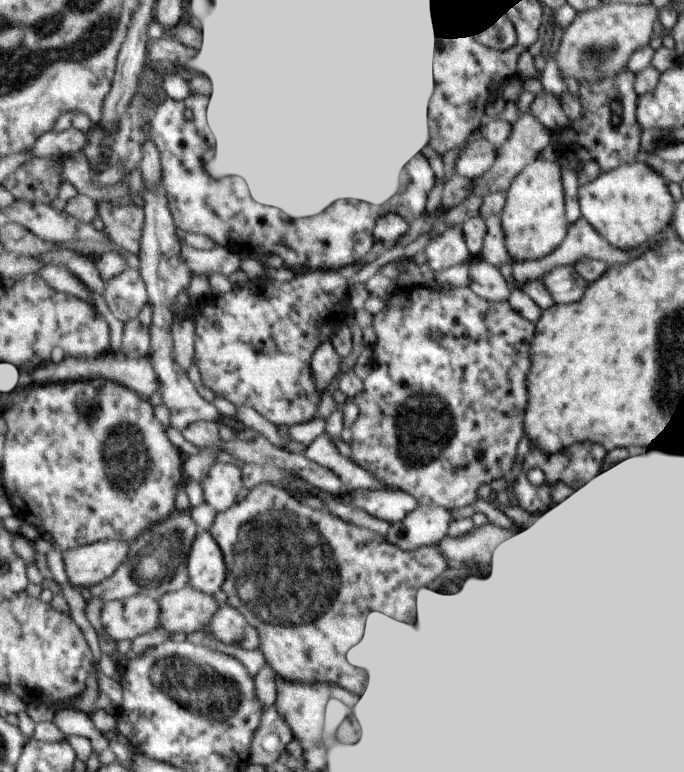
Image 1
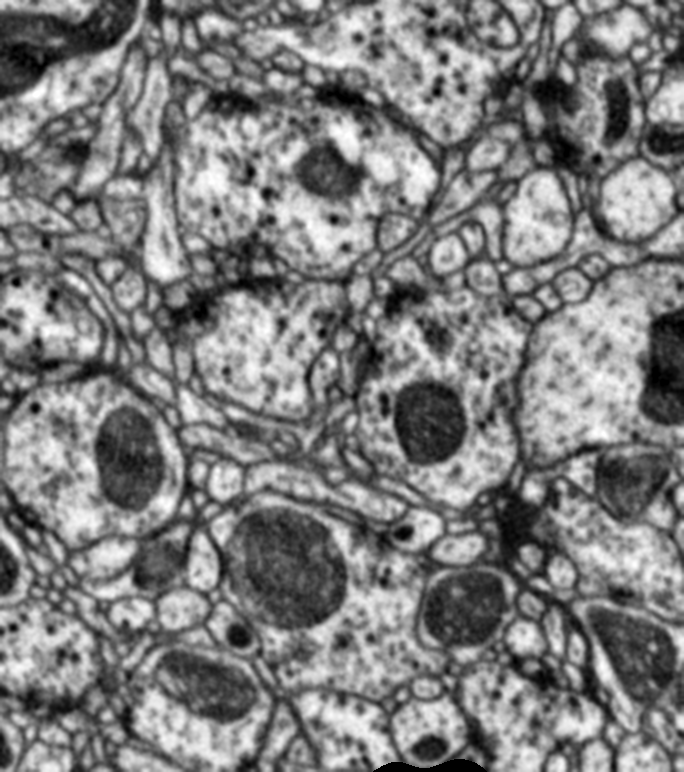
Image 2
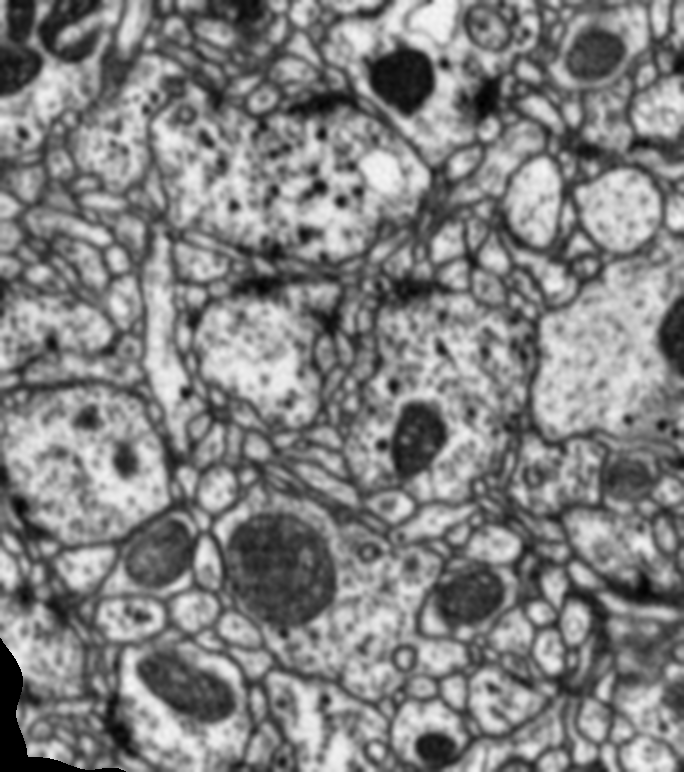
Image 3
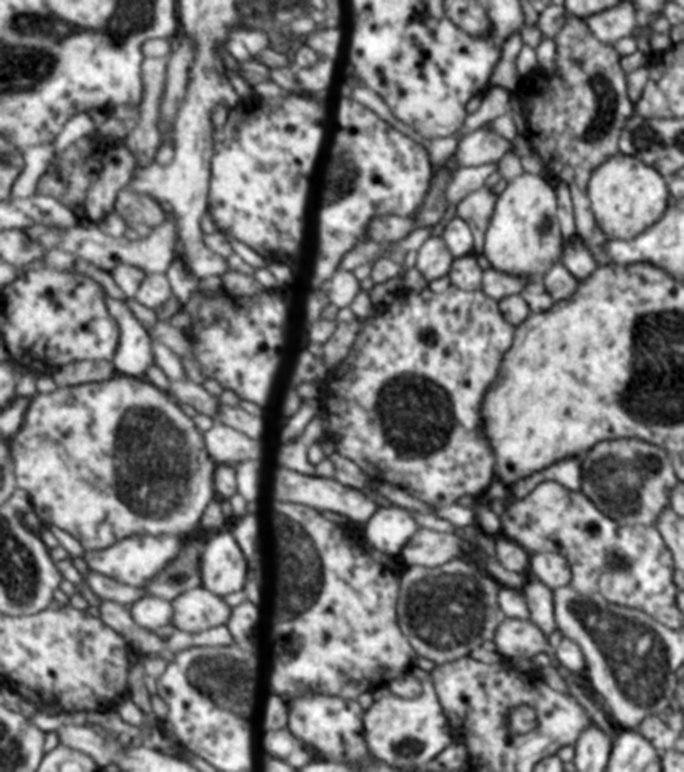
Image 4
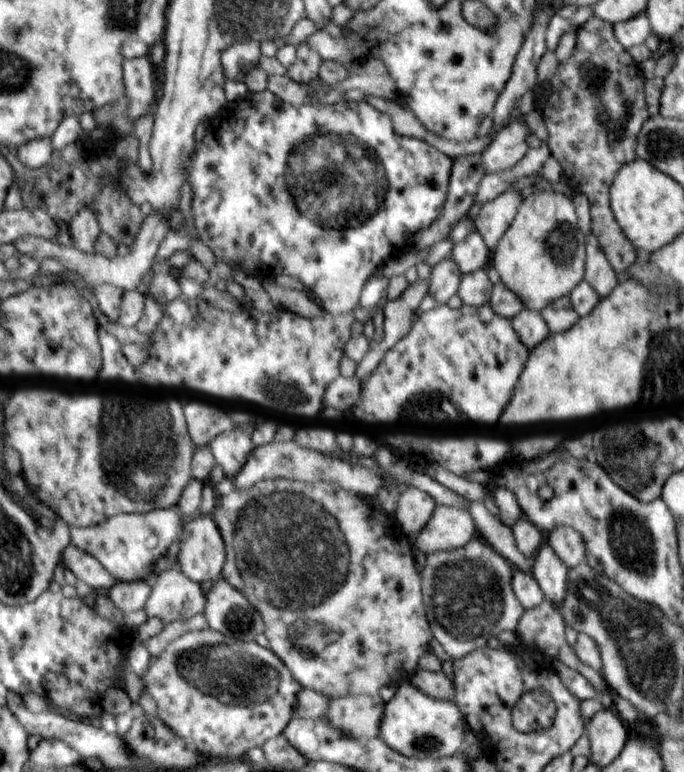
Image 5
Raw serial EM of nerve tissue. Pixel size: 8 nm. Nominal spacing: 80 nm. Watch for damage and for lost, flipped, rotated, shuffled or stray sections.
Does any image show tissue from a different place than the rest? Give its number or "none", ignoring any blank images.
none

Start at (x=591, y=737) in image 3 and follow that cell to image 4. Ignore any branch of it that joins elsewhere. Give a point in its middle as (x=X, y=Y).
(x=512, y=722)

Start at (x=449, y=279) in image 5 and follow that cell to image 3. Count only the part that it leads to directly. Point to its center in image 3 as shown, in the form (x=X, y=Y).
(x=449, y=243)

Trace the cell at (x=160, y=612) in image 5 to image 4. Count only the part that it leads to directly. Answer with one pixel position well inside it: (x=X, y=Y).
(x=199, y=609)

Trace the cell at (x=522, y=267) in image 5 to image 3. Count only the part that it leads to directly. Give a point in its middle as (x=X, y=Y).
(x=531, y=209)

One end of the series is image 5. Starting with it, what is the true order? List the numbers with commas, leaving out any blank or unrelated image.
5, 4, 2, 1, 3

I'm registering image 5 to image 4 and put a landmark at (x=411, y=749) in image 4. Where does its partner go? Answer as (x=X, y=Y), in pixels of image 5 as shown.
(x=432, y=743)

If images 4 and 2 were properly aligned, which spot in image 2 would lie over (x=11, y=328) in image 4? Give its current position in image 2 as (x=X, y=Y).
(x=0, y=327)

